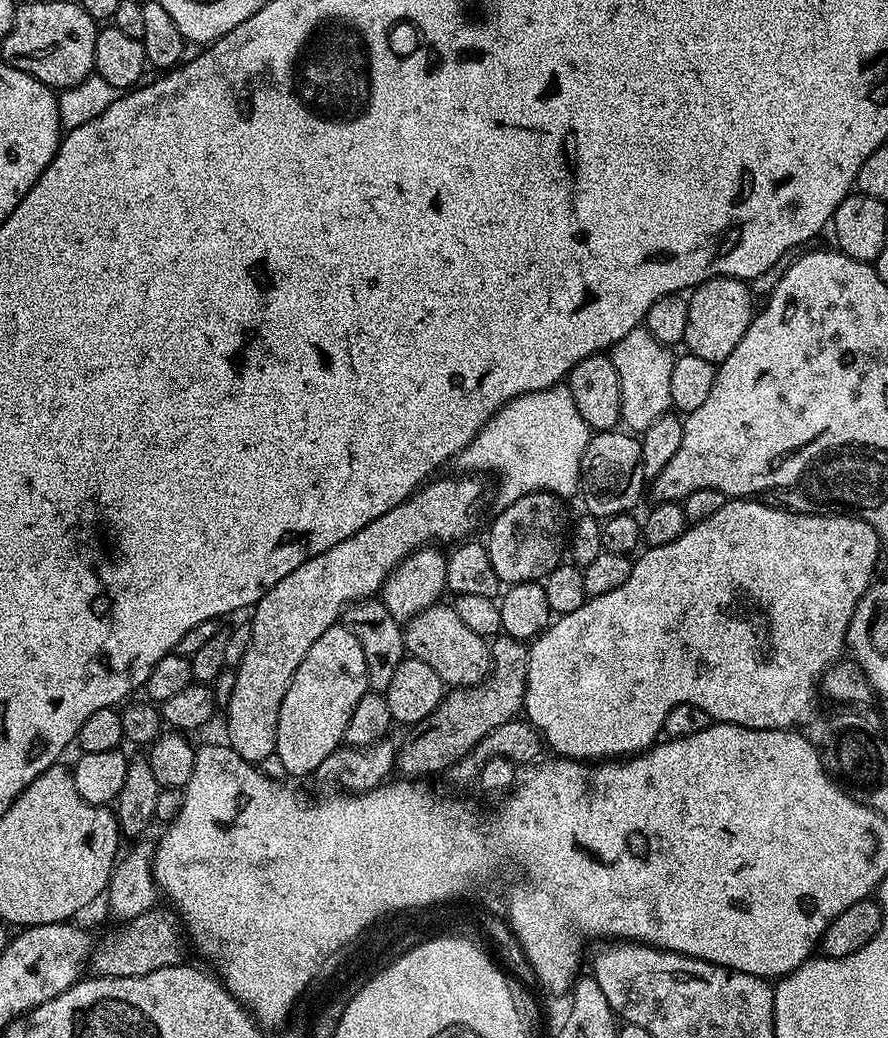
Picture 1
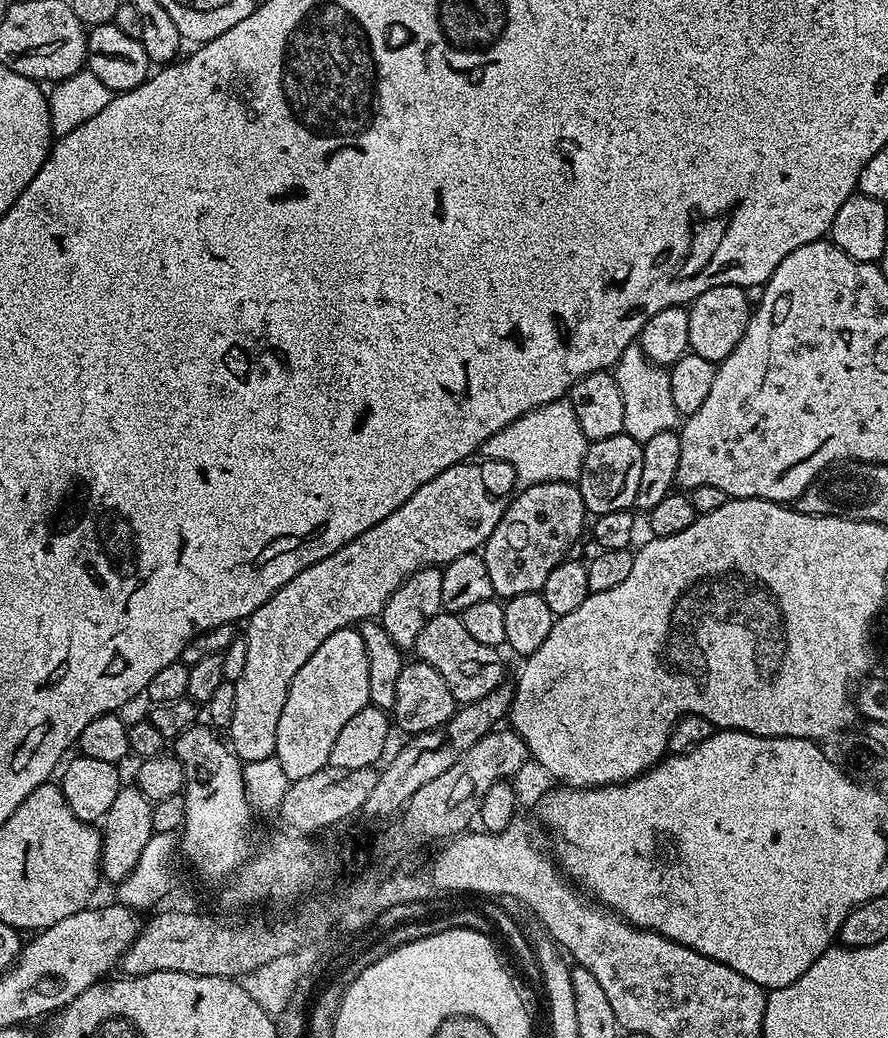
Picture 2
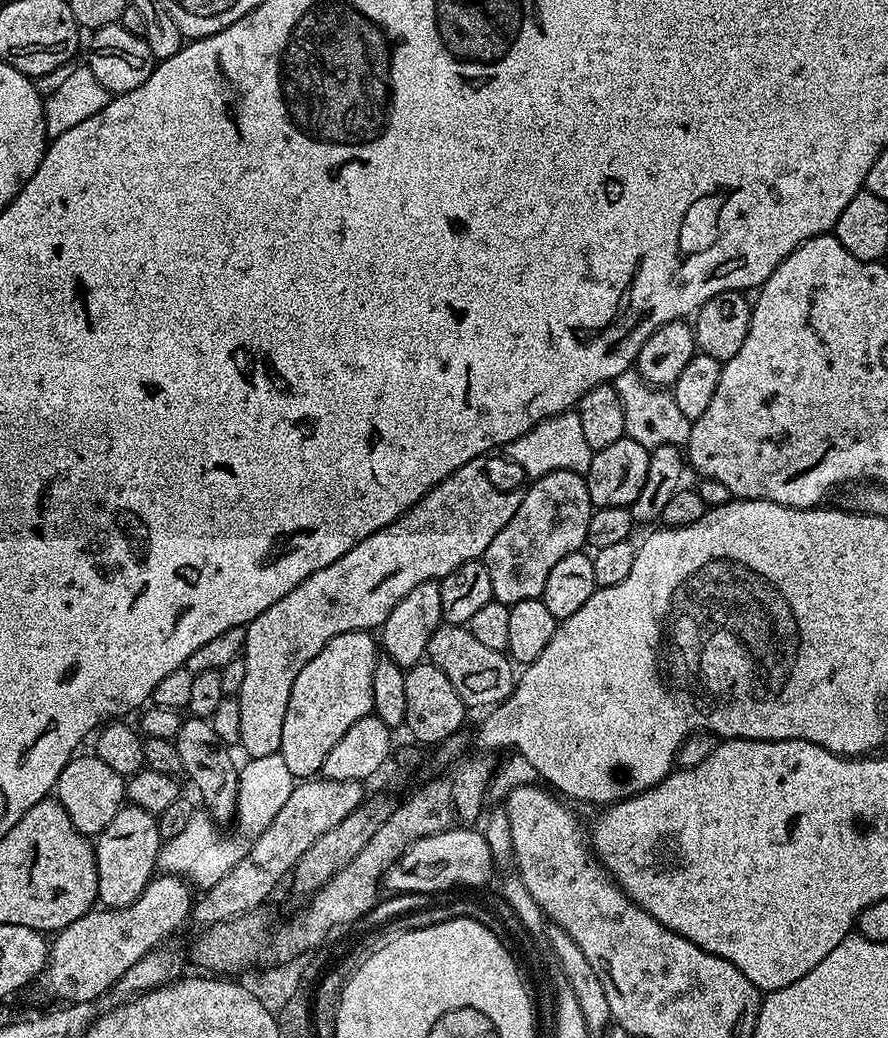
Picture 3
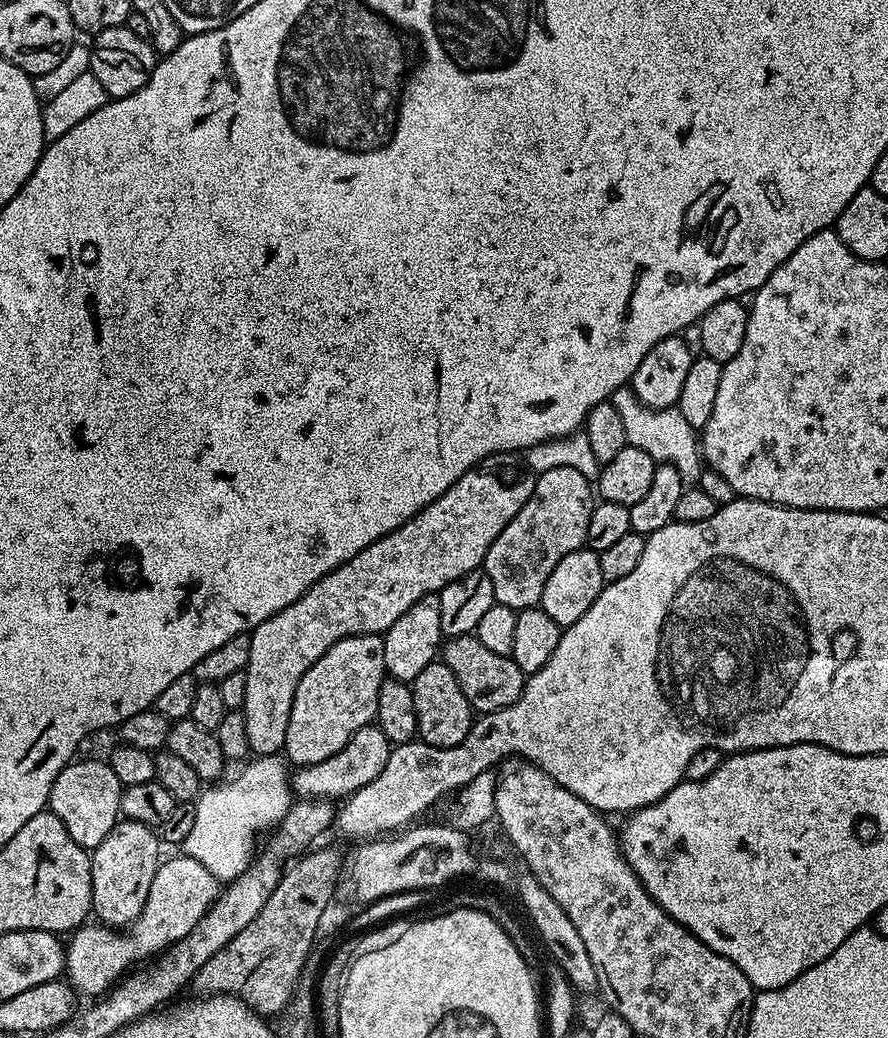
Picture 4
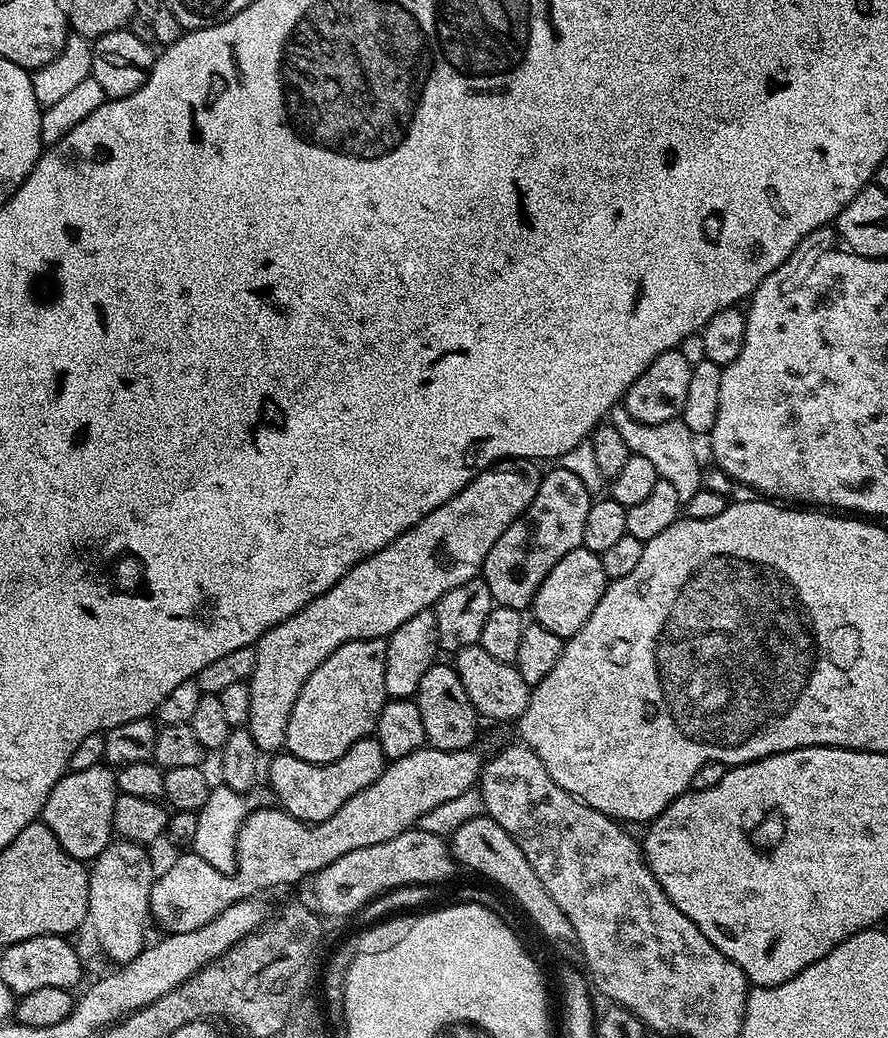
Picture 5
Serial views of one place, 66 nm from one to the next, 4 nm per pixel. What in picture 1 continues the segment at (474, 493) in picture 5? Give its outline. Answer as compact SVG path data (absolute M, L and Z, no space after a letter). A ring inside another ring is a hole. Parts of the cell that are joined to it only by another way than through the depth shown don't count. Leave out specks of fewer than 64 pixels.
M459 475L425 483L408 499L394 506L394 510L386 510L382 518L362 526L358 534L302 562L298 570L290 570L278 586L254 605L250 612L250 646L242 662L235 665L234 694L230 694L230 702L226 705L226 743L243 760L260 766L264 759L276 754L278 710L282 710L282 698L286 698L294 670L302 666L302 658L306 658L310 646L314 646L326 630L337 627L347 608L375 597L396 565L417 549L451 545L471 537L468 535L479 526L480 515L484 512L484 484L480 481L483 479L475 475Z

